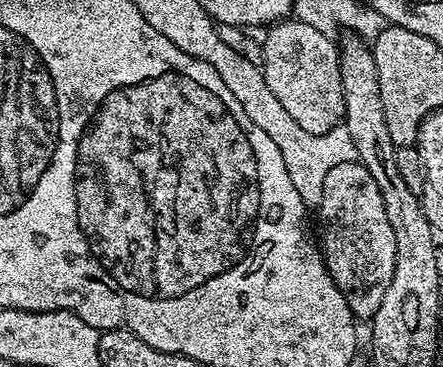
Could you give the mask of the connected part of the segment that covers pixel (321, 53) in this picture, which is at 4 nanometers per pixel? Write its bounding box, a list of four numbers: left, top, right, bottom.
[262,18,344,134]

